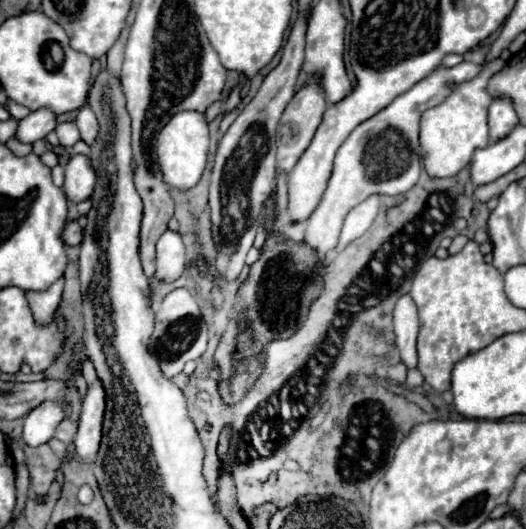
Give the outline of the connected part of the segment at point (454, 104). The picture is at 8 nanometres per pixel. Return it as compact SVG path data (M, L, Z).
M500 60L488 62L482 72L470 82L452 84L450 94L434 108L424 110L420 118L420 156L426 172L436 178L456 176L472 158L476 148L484 148L490 142L488 136L488 108L492 98L486 92L486 84L494 72L500 70Z

